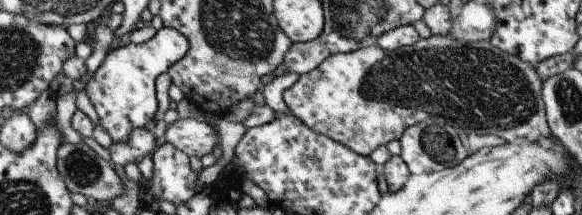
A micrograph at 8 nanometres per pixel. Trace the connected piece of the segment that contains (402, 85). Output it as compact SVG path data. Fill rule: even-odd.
M430 36L426 39L418 38L416 43L397 50L386 51L376 45L358 48L353 52L345 54L334 54L322 61L321 64L318 64L312 72L300 74L294 85L284 92L284 99L290 106L293 116L305 126L314 130L317 134L322 134L333 139L335 142L340 142L343 146L354 150L354 153L363 156L370 155L371 151L374 151L378 146L385 145L388 141L392 141L392 139L399 140L406 128L423 121L434 121L438 125L459 127L462 131L461 134L496 135L500 139L505 139L506 142L511 142L512 140L534 141L540 134L551 134L545 120L545 107L541 96L542 81L535 67L534 64L522 61L519 57L500 51L500 49L495 48L489 41L482 40L466 44L454 40L450 36Z

